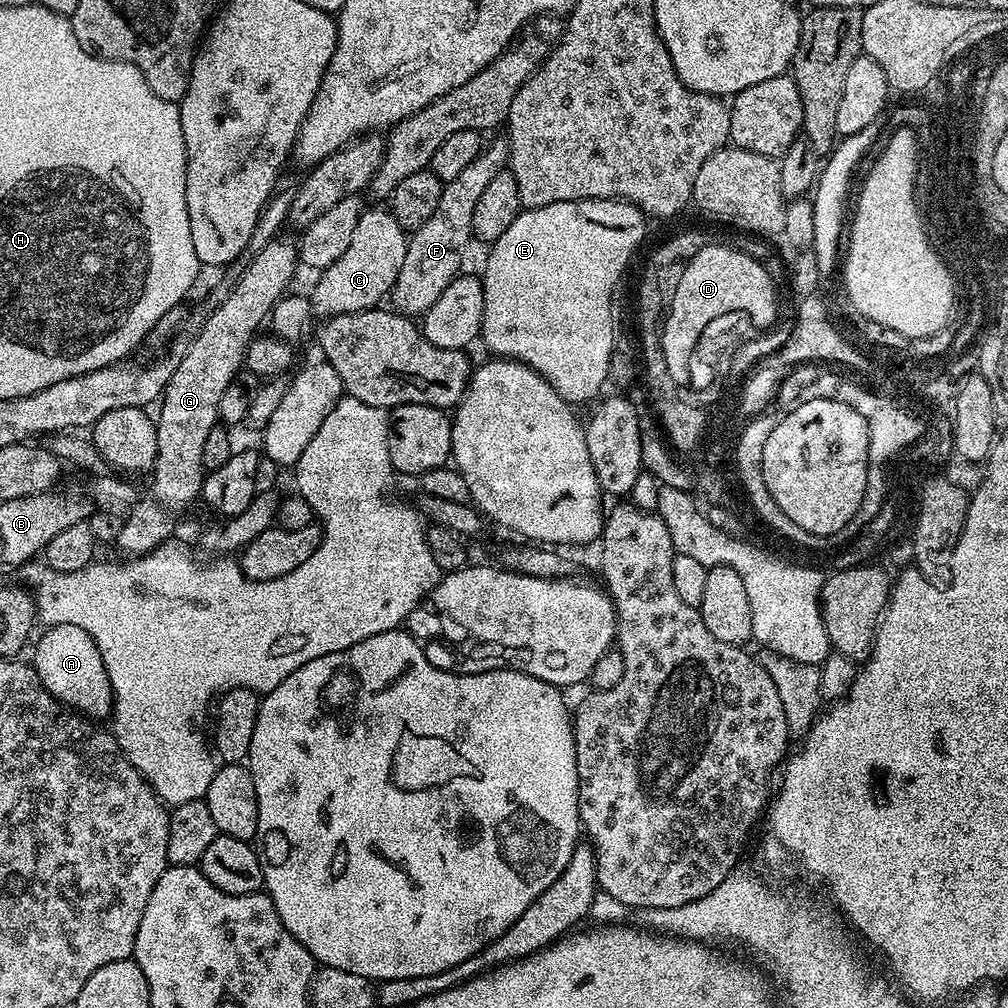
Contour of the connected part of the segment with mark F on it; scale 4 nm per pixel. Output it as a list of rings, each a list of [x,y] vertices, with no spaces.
[[[500,139],[491,144],[492,141],[481,151],[478,158],[474,158],[474,162],[470,162],[470,166],[466,166],[466,170],[462,170],[462,174],[458,174],[458,178],[444,184],[434,214],[430,214],[430,218],[426,218],[426,222],[422,222],[422,226],[415,229],[407,237],[406,256],[402,261],[402,268],[398,274],[397,282],[390,293],[391,307],[395,311],[403,312],[409,318],[423,317],[424,312],[430,310],[430,306],[434,306],[434,302],[438,302],[442,290],[446,290],[446,286],[450,286],[450,282],[455,276],[461,275],[463,268],[460,267],[464,264],[464,255],[467,254],[468,247],[474,244],[472,235],[474,206],[478,206],[478,198],[482,198],[486,186],[490,186],[490,178],[494,178],[494,174],[501,172],[505,165],[508,164],[509,150],[507,143]]]

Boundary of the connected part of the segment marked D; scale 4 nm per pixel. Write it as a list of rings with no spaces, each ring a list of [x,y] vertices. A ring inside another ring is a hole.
[[[713,242],[692,264],[687,276],[684,276],[684,281],[680,283],[671,320],[662,333],[662,353],[666,360],[667,373],[676,385],[687,385],[693,379],[690,356],[695,344],[700,342],[705,325],[731,313],[741,313],[754,318],[757,317],[761,304],[770,304],[770,296],[768,300],[764,300],[766,296],[758,286],[762,284],[760,274],[764,268],[765,265],[747,251],[744,253],[736,248],[723,248],[720,242]]]

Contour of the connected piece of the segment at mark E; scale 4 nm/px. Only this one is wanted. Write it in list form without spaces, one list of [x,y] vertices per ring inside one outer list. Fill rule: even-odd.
[[[559,200],[541,208],[524,208],[510,222],[502,238],[491,241],[488,257],[484,260],[484,321],[480,327],[482,344],[489,348],[491,355],[505,360],[516,360],[528,368],[533,368],[546,382],[555,384],[556,393],[573,406],[583,400],[595,401],[601,395],[600,387],[609,379],[612,370],[612,349],[616,347],[618,333],[612,329],[612,291],[628,264],[628,259],[636,252],[636,247],[644,240],[646,217],[635,204],[626,200]]]

